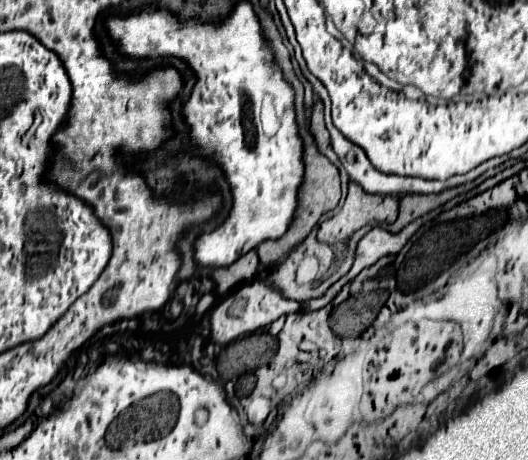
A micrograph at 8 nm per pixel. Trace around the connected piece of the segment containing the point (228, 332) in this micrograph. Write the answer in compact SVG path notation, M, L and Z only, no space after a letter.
M253 280L253 282L239 286L217 308L213 308L213 312L211 312L211 336L219 344L229 344L231 340L235 340L237 336L241 336L245 332L253 332L261 326L275 322L283 314L301 312L301 310L317 310L321 306L325 306L325 294L321 298L313 298L307 302L295 302L295 300L283 298L275 288L271 288L259 280Z

